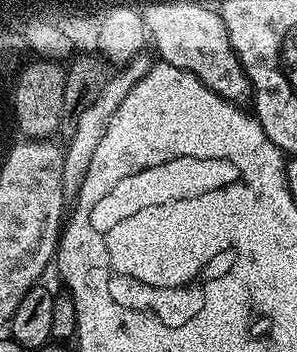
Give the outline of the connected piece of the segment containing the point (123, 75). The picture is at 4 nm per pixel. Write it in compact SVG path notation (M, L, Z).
M142 52L134 56L130 62L122 62L110 73L107 84L95 96L95 100L84 103L77 114L77 123L73 126L73 135L69 138L69 146L64 147L65 159L63 160L63 184L66 195L76 195L77 189L81 186L81 181L87 174L87 168L91 168L91 156L95 156L95 148L103 141L103 136L107 133L107 128L111 124L111 116L119 112L119 104L127 100L127 92L147 76L147 72L152 68L154 59L148 58L148 53Z

